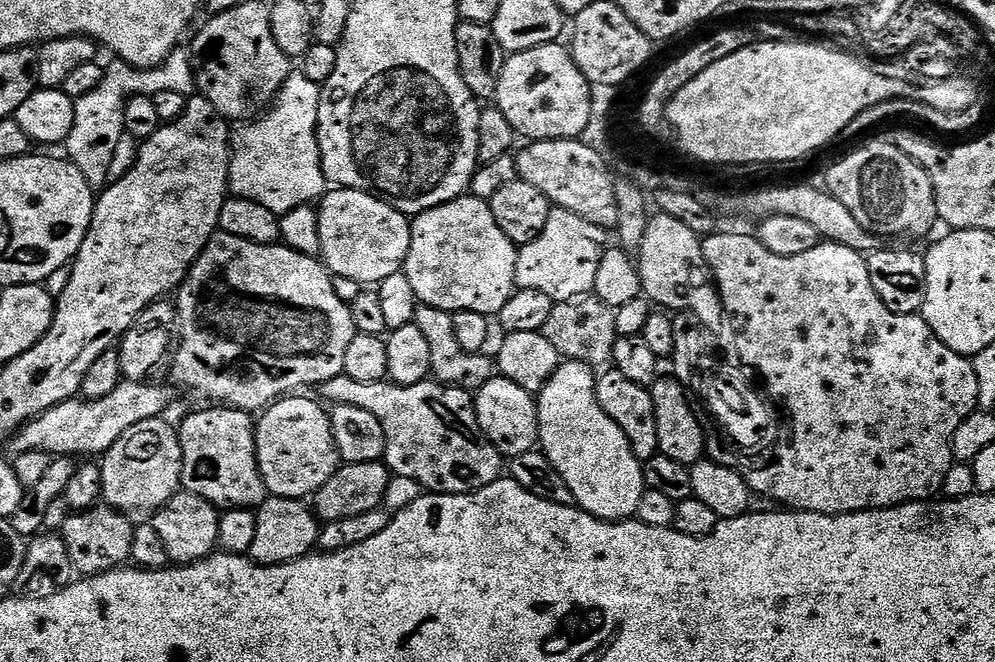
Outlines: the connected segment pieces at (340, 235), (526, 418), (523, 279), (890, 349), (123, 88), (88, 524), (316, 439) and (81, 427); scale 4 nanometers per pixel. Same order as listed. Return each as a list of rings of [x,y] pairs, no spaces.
[[[353,188],[325,191],[318,204],[319,255],[333,276],[353,279],[363,286],[379,286],[390,274],[401,271],[410,250],[412,226],[409,217],[379,196]]]
[[[493,375],[484,385],[474,392],[476,417],[482,434],[500,451],[501,457],[511,458],[518,454],[526,454],[537,447],[540,438],[540,423],[536,409],[536,396],[522,390],[514,382],[502,375]]]
[[[553,207],[542,234],[516,253],[517,288],[542,290],[542,294],[550,294],[553,302],[592,292],[594,278],[598,278],[598,262],[602,262],[606,247],[604,236],[605,229],[586,222],[586,218]]]
[[[717,230],[713,232],[711,236],[703,237],[702,243],[704,245],[704,257],[710,269],[710,276],[714,281],[716,291],[720,293],[720,300],[724,303],[724,310],[736,312],[734,322],[738,330],[738,351],[740,352],[740,357],[743,358],[747,364],[756,364],[756,368],[760,368],[760,372],[764,372],[764,376],[768,376],[768,383],[772,384],[772,393],[776,396],[781,396],[788,404],[788,408],[792,408],[794,438],[789,448],[783,452],[782,458],[775,460],[775,463],[772,463],[770,466],[740,469],[740,477],[745,480],[749,489],[751,489],[757,497],[769,496],[770,499],[777,500],[777,502],[780,503],[777,505],[787,506],[789,509],[798,512],[821,512],[822,514],[830,514],[831,516],[840,516],[843,512],[865,512],[867,508],[892,508],[896,504],[907,504],[909,500],[926,500],[935,497],[937,493],[943,489],[946,474],[954,463],[951,445],[954,430],[958,430],[958,426],[962,424],[965,418],[968,417],[970,413],[977,411],[978,408],[978,374],[974,374],[972,360],[967,356],[958,354],[954,350],[950,350],[950,346],[946,346],[942,343],[930,330],[930,326],[924,321],[923,315],[913,314],[911,316],[903,316],[897,312],[890,311],[882,302],[882,298],[878,298],[874,286],[870,286],[870,270],[868,269],[865,253],[850,250],[850,246],[821,242],[814,245],[810,250],[806,250],[806,254],[783,256],[782,254],[770,254],[770,250],[766,250],[766,246],[762,246],[762,242],[755,235],[743,236],[740,232],[723,232],[723,230]]]
[[[121,60],[114,63],[105,69],[102,82],[94,90],[75,99],[74,127],[64,143],[67,159],[82,171],[82,176],[94,190],[103,189],[109,183],[114,150],[126,134],[125,102],[132,96],[148,96],[146,69],[135,68]]]
[[[95,506],[86,512],[70,514],[66,522],[58,530],[62,537],[66,550],[68,551],[68,563],[73,569],[80,571],[81,577],[97,576],[103,572],[109,572],[115,568],[127,565],[132,558],[132,547],[134,546],[134,530],[136,524],[128,517],[120,515],[114,508],[107,506]]]
[[[289,394],[277,400],[259,417],[261,420],[258,420],[256,424],[258,466],[264,479],[265,489],[274,496],[295,500],[315,497],[316,491],[322,486],[326,486],[326,482],[330,482],[330,478],[342,463],[334,442],[331,415],[326,411],[323,403],[315,404],[314,401],[307,400],[304,396],[307,395]]]
[[[124,380],[110,394],[97,400],[73,398],[58,406],[50,406],[33,420],[27,420],[20,429],[10,437],[11,451],[15,454],[27,452],[45,452],[53,458],[70,456],[73,458],[100,458],[104,453],[130,430],[143,420],[155,420],[165,415],[172,392],[160,384],[143,380]]]

